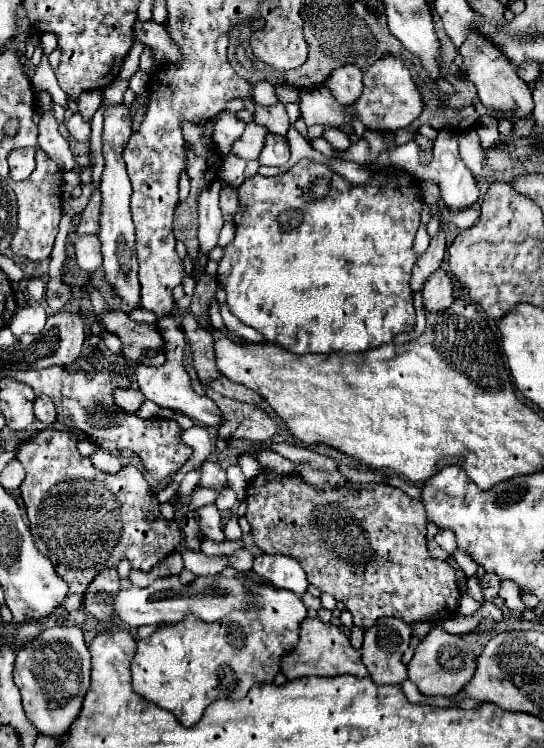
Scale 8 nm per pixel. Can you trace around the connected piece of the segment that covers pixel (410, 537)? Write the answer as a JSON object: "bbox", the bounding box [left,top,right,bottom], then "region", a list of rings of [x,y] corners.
{"bbox":[246,471,458,629],"region":[[[260,471],[246,491],[246,519],[252,527],[254,541],[264,553],[288,555],[300,561],[310,585],[342,601],[354,617],[354,625],[368,629],[380,617],[398,617],[404,623],[426,619],[448,619],[458,607],[456,571],[446,561],[434,559],[426,547],[426,511],[420,501],[410,499],[404,491],[386,483],[362,487],[314,487],[298,473],[278,475]]]}

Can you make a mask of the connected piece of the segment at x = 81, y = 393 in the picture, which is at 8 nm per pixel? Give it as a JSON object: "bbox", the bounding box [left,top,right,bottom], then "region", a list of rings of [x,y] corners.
{"bbox":[2,367,192,483],"region":[[[46,367],[46,369],[26,369],[26,371],[2,371],[2,377],[18,379],[32,387],[35,395],[46,395],[54,401],[58,421],[70,429],[80,429],[98,449],[104,451],[120,451],[130,449],[134,451],[146,471],[156,476],[156,481],[162,483],[176,475],[176,471],[188,461],[192,449],[180,441],[182,427],[174,419],[152,417],[142,419],[138,415],[120,411],[112,399],[112,389],[128,389],[132,379],[126,373],[110,373],[108,369],[102,371],[70,371],[66,367]]]}

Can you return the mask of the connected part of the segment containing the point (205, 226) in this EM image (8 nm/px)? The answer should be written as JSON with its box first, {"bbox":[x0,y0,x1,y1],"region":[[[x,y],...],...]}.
{"bbox":[198,181,224,253],"region":[[[212,181],[198,199],[198,241],[200,241],[200,253],[210,253],[216,247],[218,233],[224,225],[222,211],[218,205],[222,191],[222,181]]]}

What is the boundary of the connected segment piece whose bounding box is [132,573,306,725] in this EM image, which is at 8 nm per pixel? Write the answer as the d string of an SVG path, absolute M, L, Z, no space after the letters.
M242 573L236 577L244 579L248 595L254 599L254 605L248 611L232 611L220 619L220 623L204 623L202 619L196 619L196 615L188 615L188 619L182 619L174 625L164 625L148 639L138 641L138 651L132 661L134 691L158 707L174 713L182 725L196 725L204 709L216 699L244 699L254 683L274 681L276 673L280 671L282 657L298 643L300 623L306 619L306 607L302 599L292 591L272 587L270 583L256 583Z

